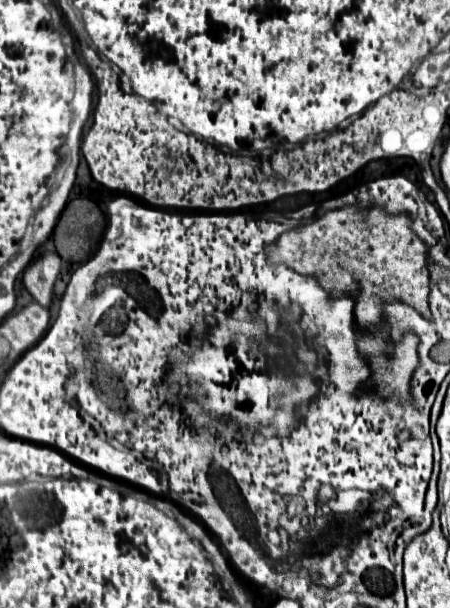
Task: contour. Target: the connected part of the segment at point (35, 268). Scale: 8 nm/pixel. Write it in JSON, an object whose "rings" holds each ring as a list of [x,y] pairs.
{"rings":[[[44,253],[24,271],[22,281],[28,293],[34,297],[36,303],[40,303],[46,309],[52,303],[52,287],[58,273],[60,273],[60,257],[56,253]]]}

